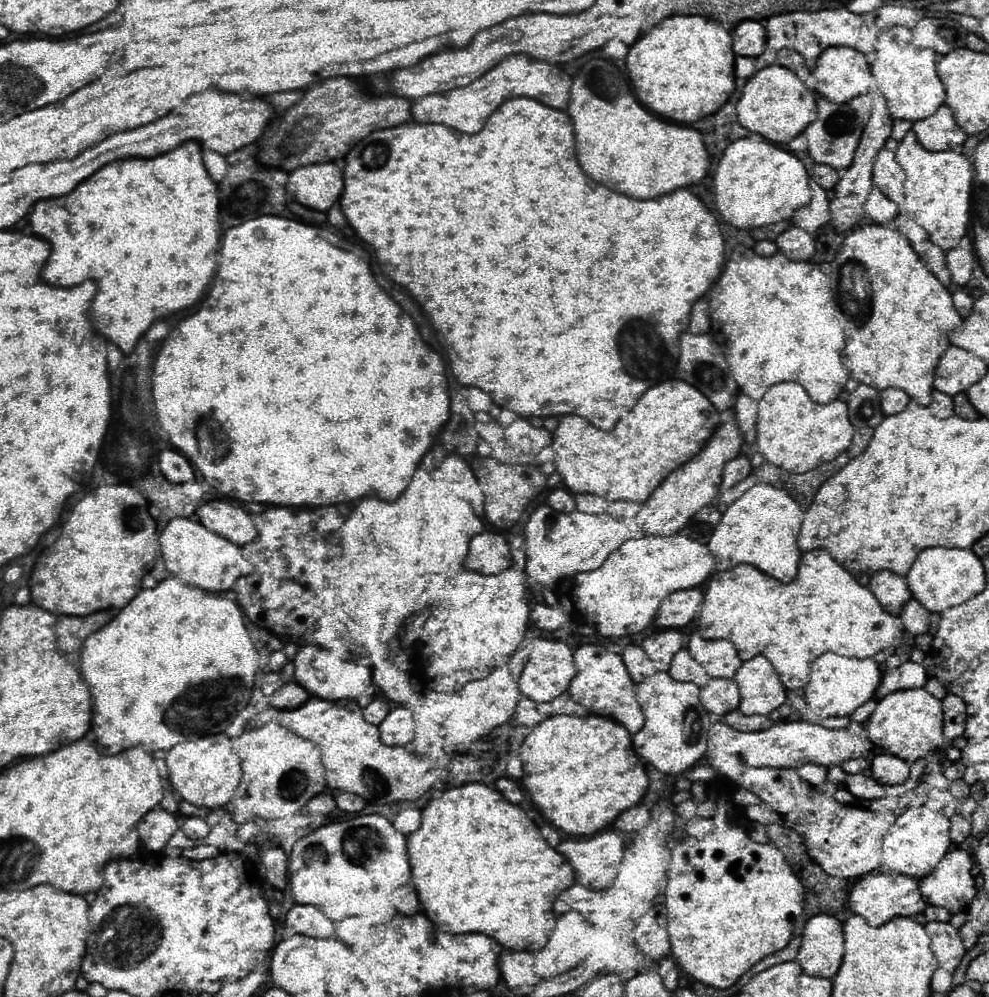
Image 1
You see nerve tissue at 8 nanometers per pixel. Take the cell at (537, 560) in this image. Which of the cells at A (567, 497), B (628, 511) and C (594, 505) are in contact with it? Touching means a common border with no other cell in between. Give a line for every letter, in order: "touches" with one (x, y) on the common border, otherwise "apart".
A: touches (558, 510)
B: touches (616, 516)
C: touches (591, 512)

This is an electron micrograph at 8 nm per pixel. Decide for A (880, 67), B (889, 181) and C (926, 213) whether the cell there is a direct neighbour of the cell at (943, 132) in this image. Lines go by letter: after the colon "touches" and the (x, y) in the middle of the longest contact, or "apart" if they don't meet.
A: touches (931, 114)
B: apart
C: touches (927, 148)

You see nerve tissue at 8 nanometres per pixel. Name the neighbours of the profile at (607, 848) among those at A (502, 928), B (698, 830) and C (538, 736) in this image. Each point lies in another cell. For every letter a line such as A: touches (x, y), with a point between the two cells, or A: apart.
A: touches (568, 862)
B: apart
C: touches (584, 836)

